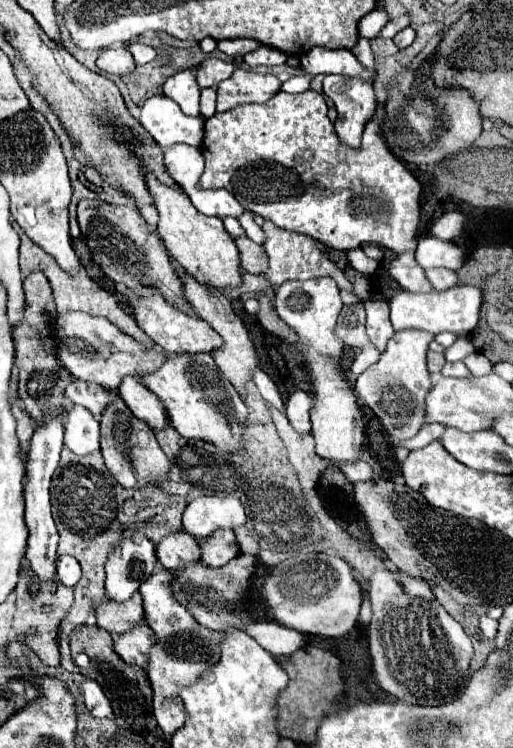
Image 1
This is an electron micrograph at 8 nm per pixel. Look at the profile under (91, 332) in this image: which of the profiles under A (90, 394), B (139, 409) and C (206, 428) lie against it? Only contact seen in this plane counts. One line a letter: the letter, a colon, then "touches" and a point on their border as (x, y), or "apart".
A: touches (89, 381)
B: touches (127, 375)
C: touches (155, 369)

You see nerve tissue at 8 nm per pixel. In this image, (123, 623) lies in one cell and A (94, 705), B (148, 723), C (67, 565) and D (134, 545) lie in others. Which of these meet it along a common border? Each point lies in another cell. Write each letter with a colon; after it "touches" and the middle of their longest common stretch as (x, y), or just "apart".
A: apart
B: touches (103, 628)
C: apart
D: touches (122, 601)

